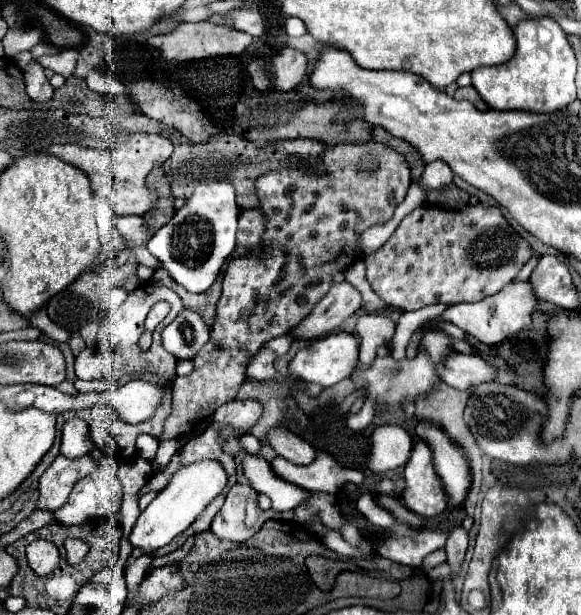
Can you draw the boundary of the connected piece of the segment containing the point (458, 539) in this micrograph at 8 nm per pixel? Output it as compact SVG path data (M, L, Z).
M456 527L448 541L446 541L446 553L448 553L448 563L452 567L452 571L456 573L462 565L462 559L464 559L464 553L468 549L468 531L464 527Z

